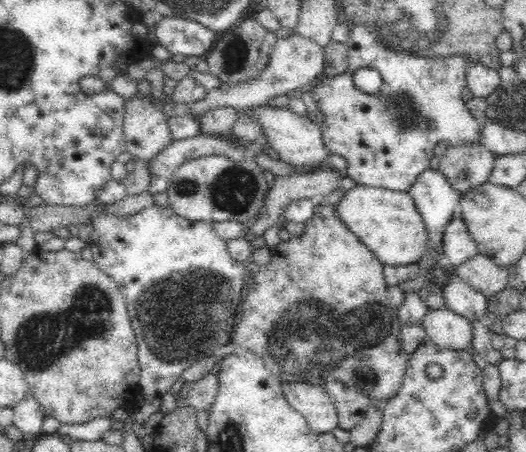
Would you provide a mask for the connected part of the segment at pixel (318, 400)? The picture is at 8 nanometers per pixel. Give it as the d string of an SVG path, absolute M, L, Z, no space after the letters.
M306 382L282 383L284 397L318 434L332 432L338 426L334 401L323 387Z

